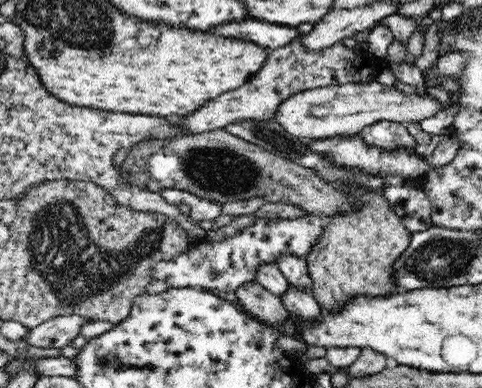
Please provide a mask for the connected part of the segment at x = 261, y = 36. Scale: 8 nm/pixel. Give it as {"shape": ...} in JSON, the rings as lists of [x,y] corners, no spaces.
{"shape":[[[252,19],[244,22],[227,22],[210,33],[224,37],[242,38],[244,41],[250,40],[254,44],[268,47],[269,50],[284,47],[292,41],[300,42],[303,36],[294,26],[263,23],[263,21]]]}

